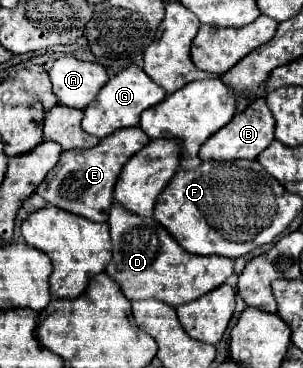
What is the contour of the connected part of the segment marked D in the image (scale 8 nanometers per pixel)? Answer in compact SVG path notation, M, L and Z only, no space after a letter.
M113 204L109 216L109 232L113 242L113 258L105 272L119 282L123 294L133 300L155 298L169 306L179 306L197 300L199 296L219 288L233 274L235 260L225 256L195 256L185 252L167 230L151 216L143 218Z

